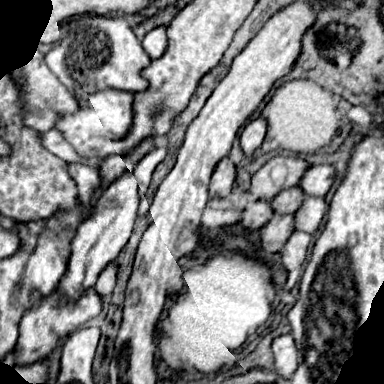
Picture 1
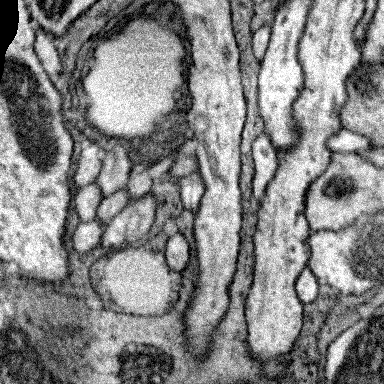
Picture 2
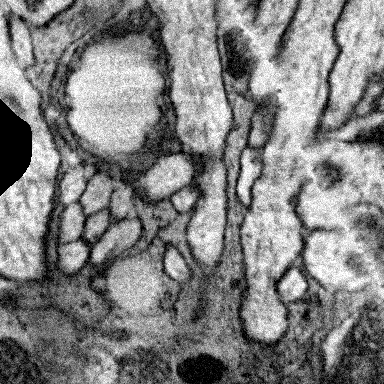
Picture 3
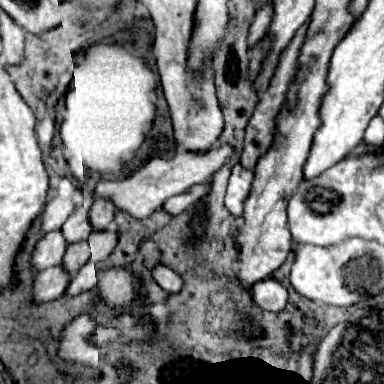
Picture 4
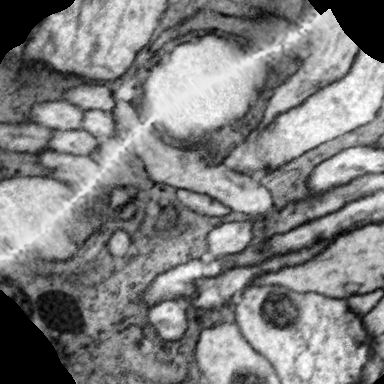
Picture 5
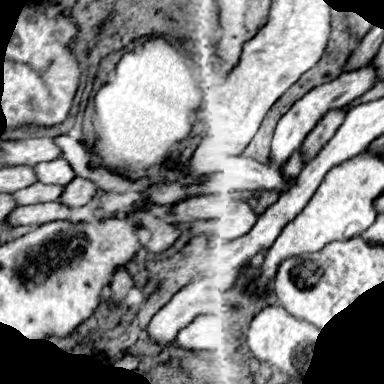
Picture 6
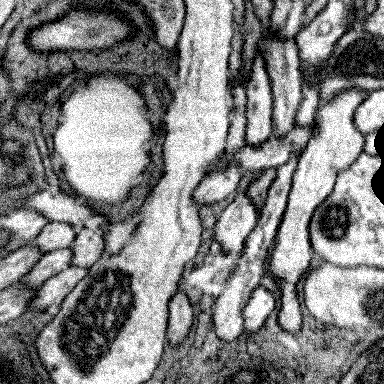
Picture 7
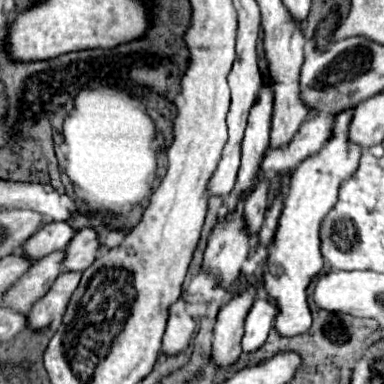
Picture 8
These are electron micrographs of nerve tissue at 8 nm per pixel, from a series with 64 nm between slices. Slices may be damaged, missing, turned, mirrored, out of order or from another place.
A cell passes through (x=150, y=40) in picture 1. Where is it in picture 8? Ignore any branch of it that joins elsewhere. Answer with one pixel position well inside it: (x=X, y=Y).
(x=260, y=320)

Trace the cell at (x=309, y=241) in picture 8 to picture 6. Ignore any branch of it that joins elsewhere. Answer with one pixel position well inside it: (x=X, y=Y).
(x=342, y=206)

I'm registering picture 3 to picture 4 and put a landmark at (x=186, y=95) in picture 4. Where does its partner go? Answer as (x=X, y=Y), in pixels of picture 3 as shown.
(x=192, y=89)

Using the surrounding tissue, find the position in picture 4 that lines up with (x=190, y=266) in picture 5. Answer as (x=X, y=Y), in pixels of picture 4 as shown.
(x=235, y=244)

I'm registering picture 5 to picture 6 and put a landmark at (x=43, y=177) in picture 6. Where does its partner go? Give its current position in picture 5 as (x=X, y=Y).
(x=77, y=123)

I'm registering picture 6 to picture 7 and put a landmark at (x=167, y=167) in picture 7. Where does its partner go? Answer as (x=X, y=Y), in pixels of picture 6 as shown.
(x=185, y=169)

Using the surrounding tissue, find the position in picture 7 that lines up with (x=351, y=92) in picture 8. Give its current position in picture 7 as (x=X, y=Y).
(x=349, y=90)

